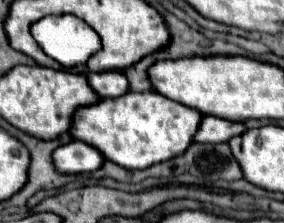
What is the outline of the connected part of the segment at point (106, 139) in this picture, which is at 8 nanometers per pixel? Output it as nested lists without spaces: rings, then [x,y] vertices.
[[[126,92],[118,98],[102,98],[96,104],[80,106],[70,122],[70,136],[100,150],[106,160],[126,168],[142,170],[182,154],[198,130],[202,114],[156,92]]]

